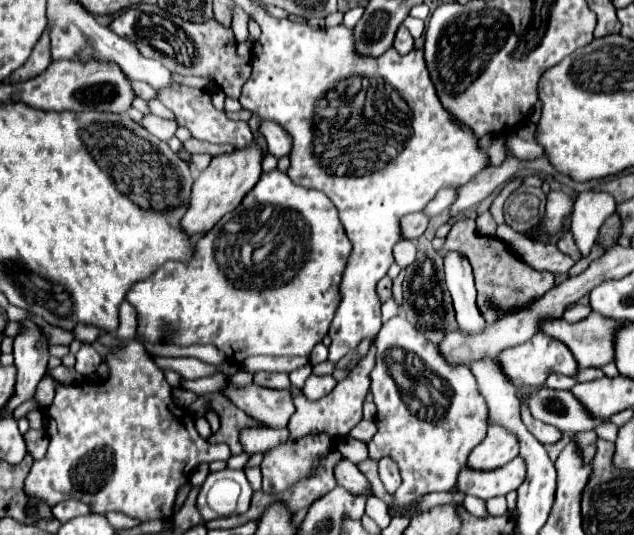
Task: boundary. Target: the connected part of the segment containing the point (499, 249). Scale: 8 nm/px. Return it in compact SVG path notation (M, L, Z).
M459 218L453 222L443 246L439 248L439 256L443 258L447 252L461 252L473 266L475 286L477 286L477 306L487 320L487 324L495 324L501 318L509 316L515 308L525 306L531 300L537 300L545 292L555 286L555 276L551 272L537 272L525 260L521 260L513 248L495 236L483 236L475 230L473 218Z

